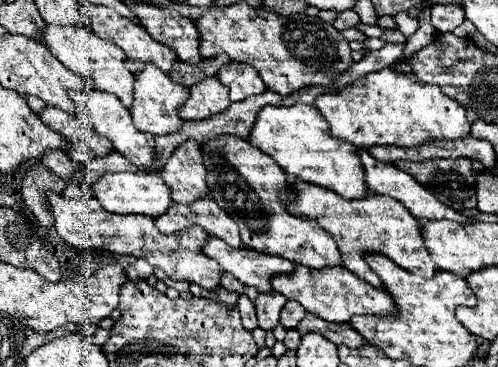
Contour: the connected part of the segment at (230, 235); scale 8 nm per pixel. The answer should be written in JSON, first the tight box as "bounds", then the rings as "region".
{"bounds":[155,200,241,248],"region":[[[197,200],[193,204],[173,204],[167,214],[155,220],[155,226],[163,234],[173,234],[187,230],[191,226],[201,226],[209,236],[225,240],[231,248],[241,248],[237,222],[215,204],[215,200]]]}

